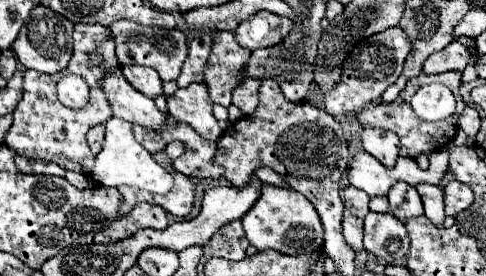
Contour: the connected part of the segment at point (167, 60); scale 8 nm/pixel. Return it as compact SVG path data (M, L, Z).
M119 20L113 22L111 26L107 26L111 30L113 42L115 42L115 54L119 58L119 64L143 64L143 66L151 66L159 72L161 80L177 80L183 60L187 58L187 42L185 42L185 34L181 30L167 30L167 28L159 28L159 26L143 26L131 20Z

